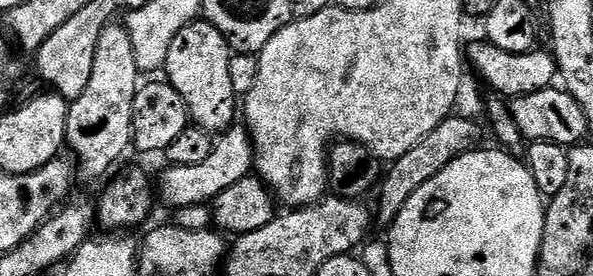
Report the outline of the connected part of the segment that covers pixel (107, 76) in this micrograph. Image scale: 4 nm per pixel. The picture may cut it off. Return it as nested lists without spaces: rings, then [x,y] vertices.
[[[110,24],[103,28],[103,36],[99,36],[99,45],[95,48],[95,65],[91,71],[91,81],[83,96],[72,99],[67,116],[68,149],[75,155],[75,166],[85,178],[101,178],[128,150],[133,146],[133,109],[139,85],[139,71],[135,64],[135,48],[131,45],[131,36],[123,24]]]

